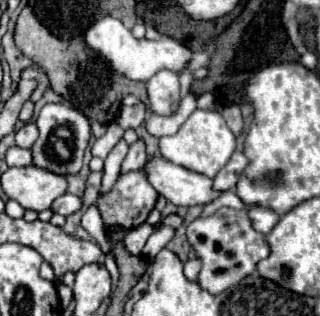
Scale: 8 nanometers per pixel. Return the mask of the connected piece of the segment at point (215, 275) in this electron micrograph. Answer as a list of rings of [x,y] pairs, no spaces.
[[[220,208],[208,218],[194,220],[186,230],[188,242],[196,254],[196,258],[202,262],[198,284],[208,290],[210,294],[222,294],[230,286],[236,286],[240,280],[250,276],[256,268],[256,264],[268,256],[270,246],[266,242],[266,236],[256,232],[252,228],[252,222],[248,218],[246,210],[234,210],[234,208]]]

